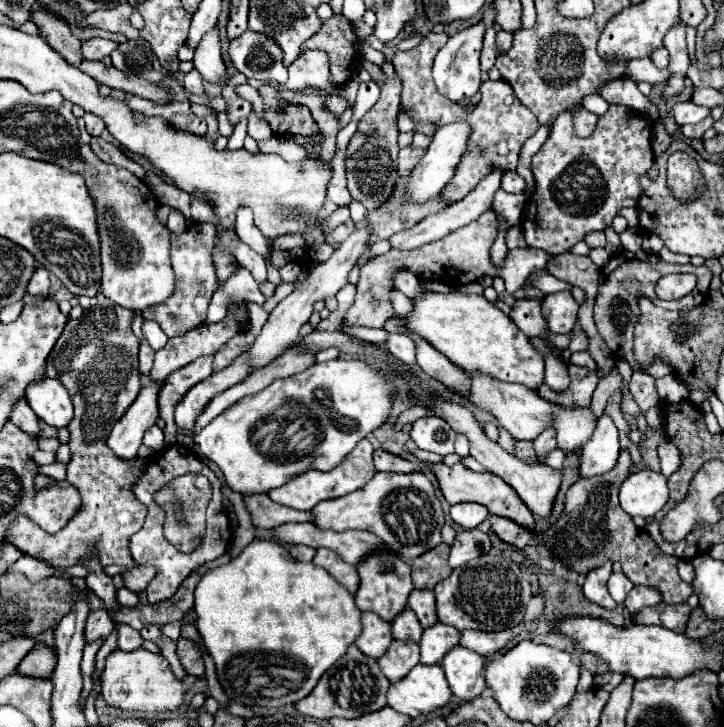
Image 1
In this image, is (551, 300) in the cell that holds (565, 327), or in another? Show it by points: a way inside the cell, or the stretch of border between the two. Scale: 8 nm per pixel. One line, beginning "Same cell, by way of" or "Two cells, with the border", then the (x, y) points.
Same cell, by way of (567, 326)

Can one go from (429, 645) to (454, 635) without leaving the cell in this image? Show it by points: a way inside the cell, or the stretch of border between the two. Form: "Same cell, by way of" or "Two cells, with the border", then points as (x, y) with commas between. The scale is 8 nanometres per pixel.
Same cell, by way of (441, 640)

